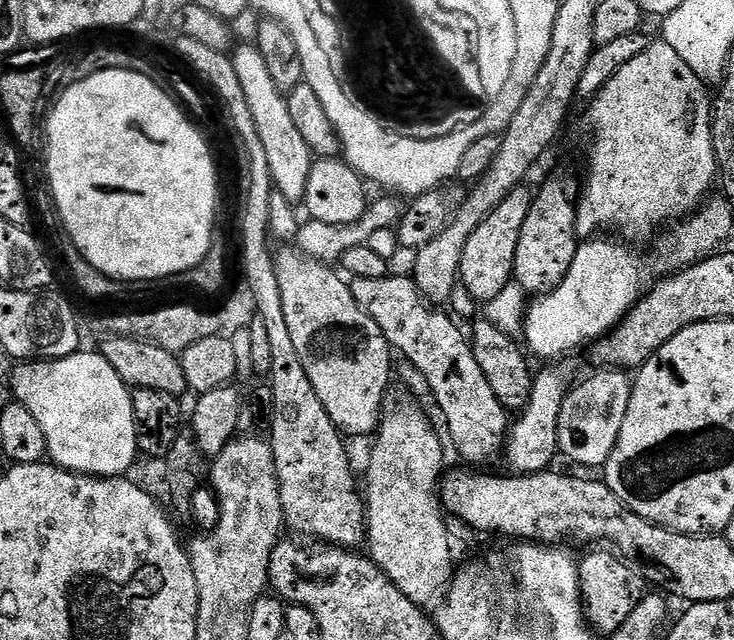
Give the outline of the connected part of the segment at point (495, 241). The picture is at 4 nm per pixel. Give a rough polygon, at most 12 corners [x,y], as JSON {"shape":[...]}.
{"shape":[[513,189],[470,235],[459,283],[474,299],[513,283],[533,193]]}

